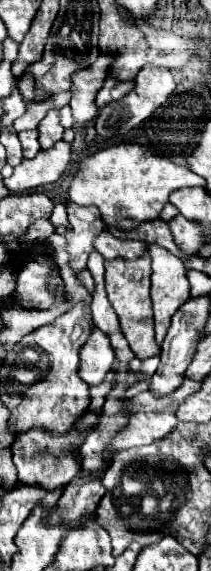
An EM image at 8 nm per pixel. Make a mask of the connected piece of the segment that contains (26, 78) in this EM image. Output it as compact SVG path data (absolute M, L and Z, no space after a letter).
M23 75L19 77L19 93L23 95L25 103L35 101L35 79L31 79L31 75Z

